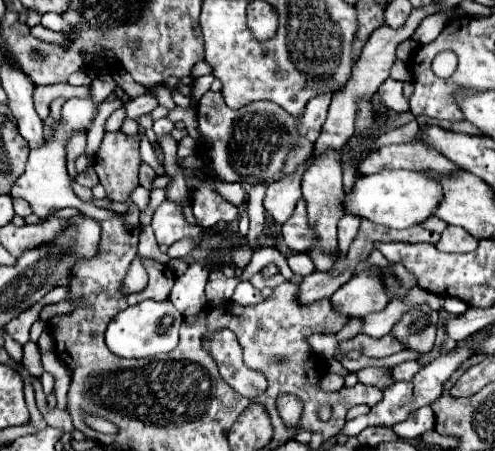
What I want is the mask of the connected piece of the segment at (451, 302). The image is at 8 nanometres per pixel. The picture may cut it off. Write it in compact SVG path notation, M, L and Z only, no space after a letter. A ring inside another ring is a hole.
M447 297L443 309L449 311L449 313L453 313L453 315L459 315L459 313L465 313L467 311L467 303L463 303L463 301L455 299L455 297Z

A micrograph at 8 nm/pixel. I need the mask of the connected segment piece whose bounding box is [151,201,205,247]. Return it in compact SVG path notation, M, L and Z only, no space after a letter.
M163 201L155 213L153 213L153 221L151 221L151 227L155 231L155 237L157 237L157 243L159 245L173 245L175 241L181 241L185 237L189 239L201 239L203 235L203 227L199 225L191 225L187 219L185 219L185 213L183 213L183 207L173 203L173 201Z

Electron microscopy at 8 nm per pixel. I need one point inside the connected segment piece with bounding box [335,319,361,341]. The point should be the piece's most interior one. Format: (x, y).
(351, 329)

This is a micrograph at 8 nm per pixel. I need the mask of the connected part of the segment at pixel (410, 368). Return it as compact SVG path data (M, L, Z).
M407 361L407 363L401 363L401 365L393 367L391 375L395 377L395 381L409 381L419 369L421 369L421 365L417 361Z

